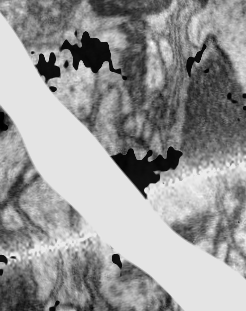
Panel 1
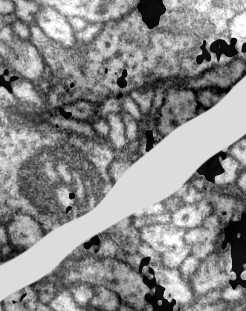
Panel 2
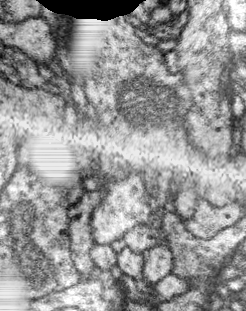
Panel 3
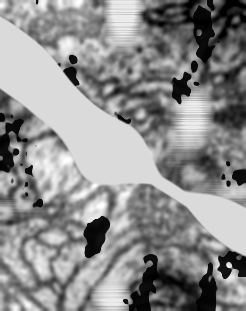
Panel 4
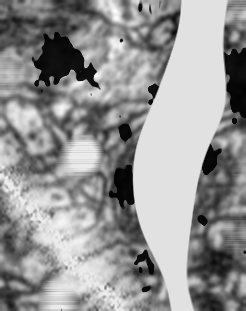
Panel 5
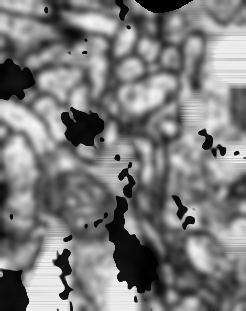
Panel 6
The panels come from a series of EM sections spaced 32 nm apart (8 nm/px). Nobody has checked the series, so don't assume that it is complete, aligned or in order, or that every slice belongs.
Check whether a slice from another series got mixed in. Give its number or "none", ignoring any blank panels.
1

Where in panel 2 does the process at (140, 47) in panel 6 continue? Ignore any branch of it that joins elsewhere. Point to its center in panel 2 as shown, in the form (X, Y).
(245, 150)

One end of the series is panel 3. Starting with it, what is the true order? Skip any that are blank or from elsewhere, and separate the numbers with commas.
3, 4, 6, 5, 2

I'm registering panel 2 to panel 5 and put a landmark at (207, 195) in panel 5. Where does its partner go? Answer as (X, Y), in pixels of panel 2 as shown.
(47, 191)

